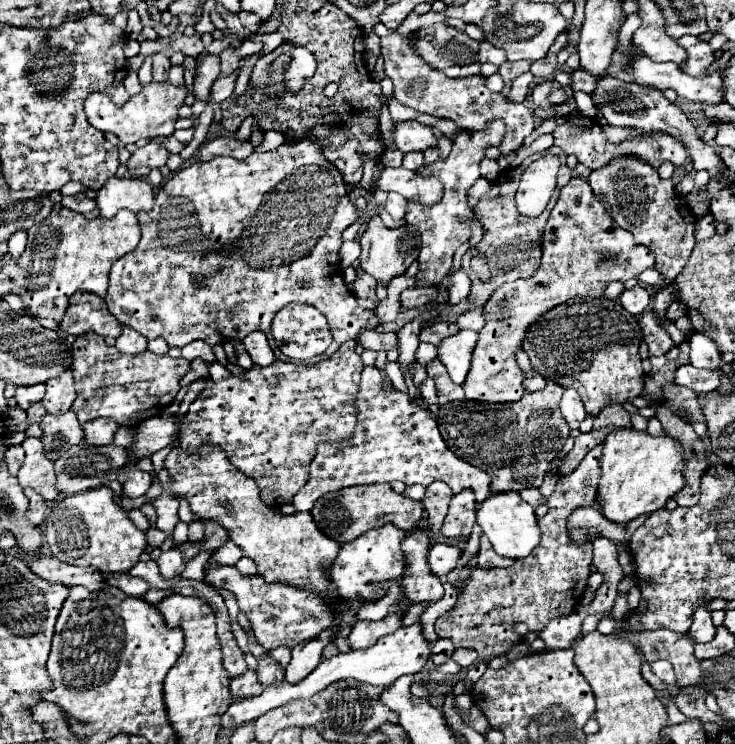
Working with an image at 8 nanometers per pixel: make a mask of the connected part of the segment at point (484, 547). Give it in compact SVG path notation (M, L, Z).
M481 535L481 547L479 547L479 553L477 553L477 563L485 569L489 569L489 567L509 567L509 565L513 565L513 559L497 555L493 551L489 539L485 539L485 535Z

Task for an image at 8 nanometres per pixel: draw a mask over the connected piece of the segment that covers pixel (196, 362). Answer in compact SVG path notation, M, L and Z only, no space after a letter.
M193 359L191 361L191 369L187 371L187 375L181 379L181 385L189 385L191 381L199 379L199 377L207 377L209 371L207 371L207 363L201 361L201 359Z

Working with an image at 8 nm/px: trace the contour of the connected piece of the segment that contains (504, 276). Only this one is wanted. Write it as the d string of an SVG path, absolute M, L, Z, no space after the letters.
M531 159L525 161L525 163L519 165L519 167L513 167L513 169L509 169L509 171L503 171L499 179L509 179L509 181L505 181L505 183L501 185L499 195L497 195L497 197L481 197L479 203L475 205L475 209L473 209L473 213L475 213L477 217L481 217L481 221L483 221L483 239L479 241L477 247L469 249L469 251L463 255L461 267L469 273L469 259L471 259L475 253L483 253L483 255L487 255L487 259L489 259L491 279L483 283L483 281L479 281L477 277L473 277L473 273L469 273L469 277L471 277L471 293L469 293L469 297L467 297L467 303L469 303L471 309L473 309L475 305L483 305L485 299L489 299L489 295L497 289L497 285L501 285L501 283L505 283L505 281L515 281L515 279L521 279L521 277L529 277L533 271L537 271L537 267L539 267L539 263L541 263L541 245L539 245L539 243L541 243L541 231L543 231L543 227L545 227L545 223L547 223L549 211L551 211L553 205L555 205L557 189L555 189L555 195L553 195L553 199L549 201L547 209L543 211L543 215L539 215L539 217L525 217L525 215L521 215L521 213L515 209L513 193L515 193L515 189L517 189L517 181L521 179L521 173L525 171L525 167L527 167L529 163L531 163Z

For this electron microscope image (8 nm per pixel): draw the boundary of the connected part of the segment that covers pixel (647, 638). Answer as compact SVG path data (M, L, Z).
M671 629L639 631L639 647L649 663L657 659L669 661L675 669L677 685L701 683L701 661L695 659L695 641L689 633L675 633Z

